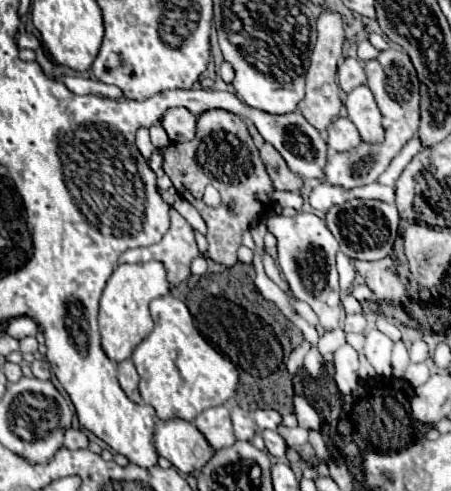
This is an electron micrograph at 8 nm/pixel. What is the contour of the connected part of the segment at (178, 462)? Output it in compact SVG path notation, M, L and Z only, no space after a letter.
M179 417L157 421L155 447L161 457L185 475L201 471L215 453L205 435L193 423Z

